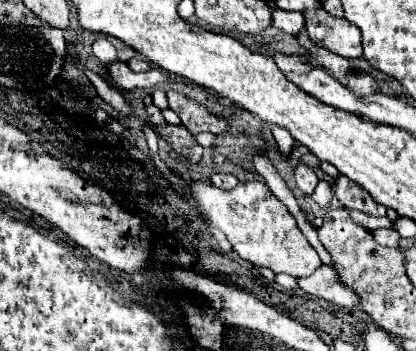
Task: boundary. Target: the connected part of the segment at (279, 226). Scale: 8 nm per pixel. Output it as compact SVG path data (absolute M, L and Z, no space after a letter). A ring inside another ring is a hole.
M250 181L238 184L234 192L224 192L216 186L204 182L194 182L192 186L196 206L200 214L208 216L212 224L224 232L232 248L240 258L252 262L256 268L264 266L278 272L286 272L294 278L310 276L316 268L322 266L318 252L306 240L296 224L292 224L292 214L288 208L268 190L264 182Z

